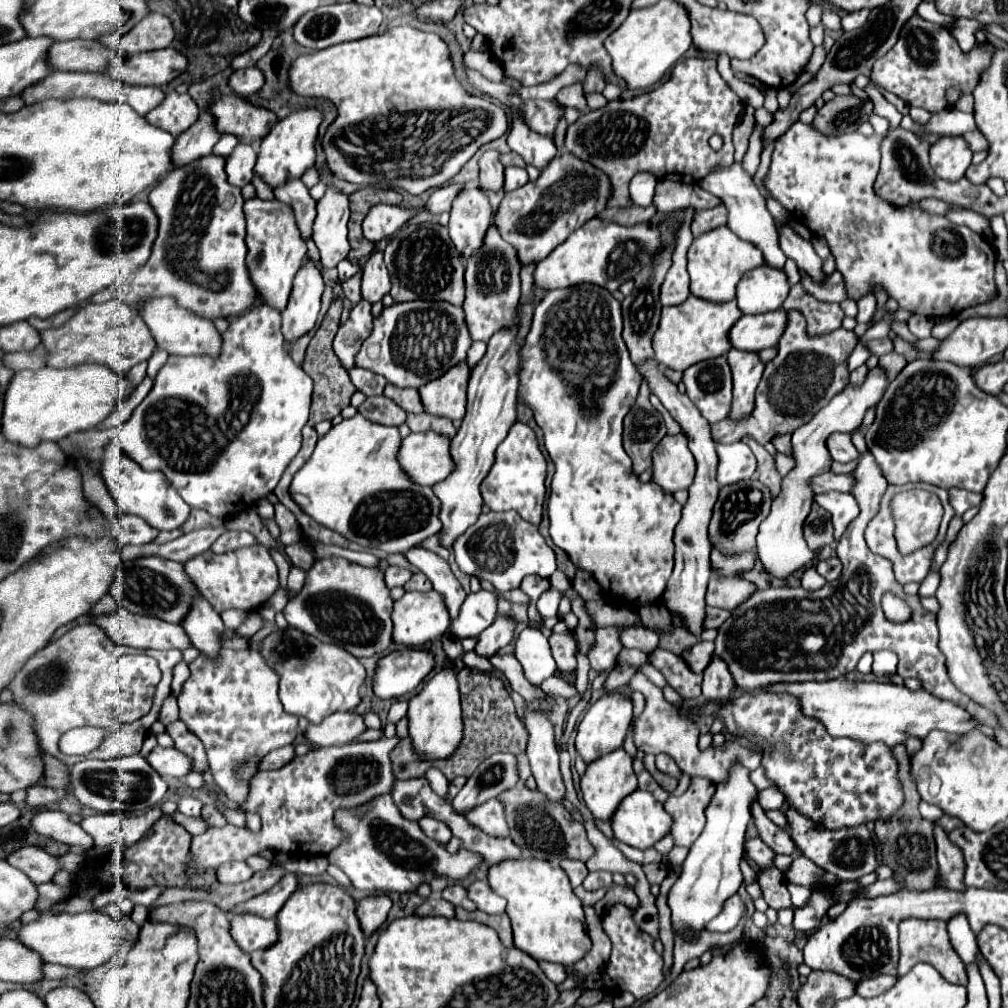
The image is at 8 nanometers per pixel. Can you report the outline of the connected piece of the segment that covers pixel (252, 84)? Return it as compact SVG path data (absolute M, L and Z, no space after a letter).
M255 66L243 68L243 70L235 70L229 76L229 86L231 86L231 90L237 96L251 96L251 94L255 94L263 86L263 82L265 82L263 74Z

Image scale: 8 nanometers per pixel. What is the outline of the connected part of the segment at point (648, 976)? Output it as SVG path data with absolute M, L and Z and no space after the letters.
M613 904L605 912L605 916L601 918L601 926L613 944L611 958L609 958L603 974L607 978L611 978L611 982L621 992L631 992L637 1000L655 992L659 988L659 984L663 982L663 972L661 972L663 970L663 958L661 958L661 954L657 954L653 950L653 938L635 924L633 910L627 908L625 904Z

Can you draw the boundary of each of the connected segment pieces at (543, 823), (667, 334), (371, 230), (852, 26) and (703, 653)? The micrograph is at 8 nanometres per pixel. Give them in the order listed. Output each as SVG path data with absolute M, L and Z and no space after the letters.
M521 784L511 790L505 790L505 794L497 796L497 800L501 800L505 806L505 816L511 830L509 836L525 856L541 860L571 858L581 862L587 862L591 858L593 846L589 844L583 826L579 822L573 822L573 816L567 812L567 808L547 802L545 794L541 794L539 790L529 790Z
M689 296L681 306L663 308L657 336L653 338L653 350L657 364L683 372L695 362L723 356L731 350L729 330L741 318L737 300L729 302L709 302L697 296Z
M377 204L369 210L369 214L363 220L363 236L371 242L387 240L391 234L401 228L415 210L407 210L401 206L389 206L389 204Z
M869 10L851 12L851 14L847 14L847 16L841 20L843 30L845 30L845 32L849 32L849 30L857 30L857 28L861 28L861 26L867 22L867 18L869 18Z
M697 642L695 646L691 646L689 650L685 650L681 654L681 658L687 662L687 666L695 672L701 674L705 670L705 666L709 664L709 658L713 654L713 642Z

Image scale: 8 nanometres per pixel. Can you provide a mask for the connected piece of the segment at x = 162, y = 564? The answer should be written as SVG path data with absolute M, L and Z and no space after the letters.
M145 556L145 558L119 564L109 594L115 598L115 602L121 608L133 614L157 616L165 622L179 624L181 618L185 618L185 614L189 612L189 606L195 594L195 584L185 574L181 564L167 558L159 558L159 556Z

